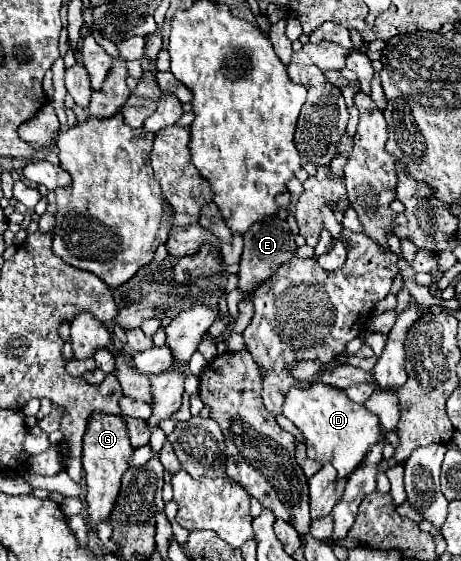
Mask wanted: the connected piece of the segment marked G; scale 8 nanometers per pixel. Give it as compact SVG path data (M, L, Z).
M96 412L88 418L86 434L84 434L84 450L82 450L82 466L86 472L86 504L90 514L90 526L96 530L100 520L108 520L114 500L120 492L120 478L128 470L128 460L132 456L132 446L128 442L128 428L126 420L114 414L100 414Z

